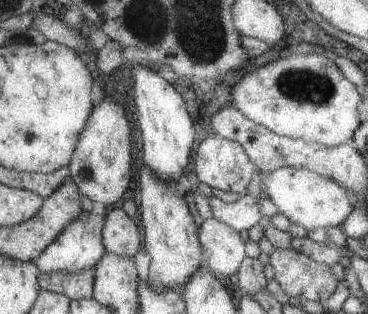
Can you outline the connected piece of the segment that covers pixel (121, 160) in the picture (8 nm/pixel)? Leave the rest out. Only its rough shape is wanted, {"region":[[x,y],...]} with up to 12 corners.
{"region":[[110,96],[95,105],[69,167],[113,205],[133,179],[133,129]]}

